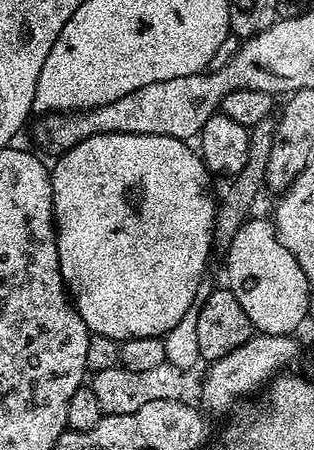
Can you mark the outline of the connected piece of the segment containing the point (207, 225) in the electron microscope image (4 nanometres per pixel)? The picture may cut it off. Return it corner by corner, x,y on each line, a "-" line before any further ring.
94,134
88,140
76,144
65,151
58,163
53,163
52,177
54,179
54,221
58,235
58,259
62,269
62,280
78,310
84,324
91,334
108,336
125,340
148,336
157,338
166,336
173,326
182,322
182,317
191,310
199,297
198,285
202,282
202,273
206,270
206,261
212,251
212,235
214,233
214,212
216,198
210,195
211,175
202,162
199,151
193,145
187,144
181,138
172,136
156,136
155,134

